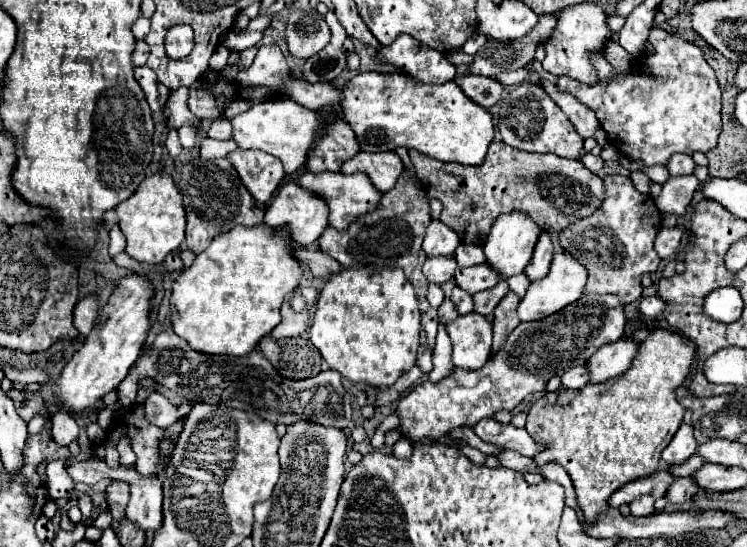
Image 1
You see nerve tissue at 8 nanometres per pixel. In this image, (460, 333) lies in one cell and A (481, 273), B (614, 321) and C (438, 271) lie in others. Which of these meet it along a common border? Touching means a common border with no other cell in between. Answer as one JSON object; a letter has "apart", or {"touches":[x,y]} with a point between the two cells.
{"A":"apart","B":{"touches":[474,369]},"C":"apart"}

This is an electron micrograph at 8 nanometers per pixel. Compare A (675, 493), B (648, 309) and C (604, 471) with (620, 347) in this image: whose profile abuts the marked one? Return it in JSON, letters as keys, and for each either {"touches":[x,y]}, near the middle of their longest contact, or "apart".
{"A":"apart","B":"apart","C":{"touches":[623,372]}}

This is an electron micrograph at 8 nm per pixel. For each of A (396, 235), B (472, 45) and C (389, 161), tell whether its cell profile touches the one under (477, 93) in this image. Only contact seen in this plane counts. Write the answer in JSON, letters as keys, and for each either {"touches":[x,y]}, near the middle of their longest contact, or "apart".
{"A":"apart","B":"apart","C":"apart"}

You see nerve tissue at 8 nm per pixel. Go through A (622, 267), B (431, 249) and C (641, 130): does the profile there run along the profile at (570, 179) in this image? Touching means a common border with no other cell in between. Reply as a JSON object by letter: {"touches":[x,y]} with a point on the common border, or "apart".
{"A":{"touches":[593,212]},"B":{"touches":[451,229]},"C":"apart"}

